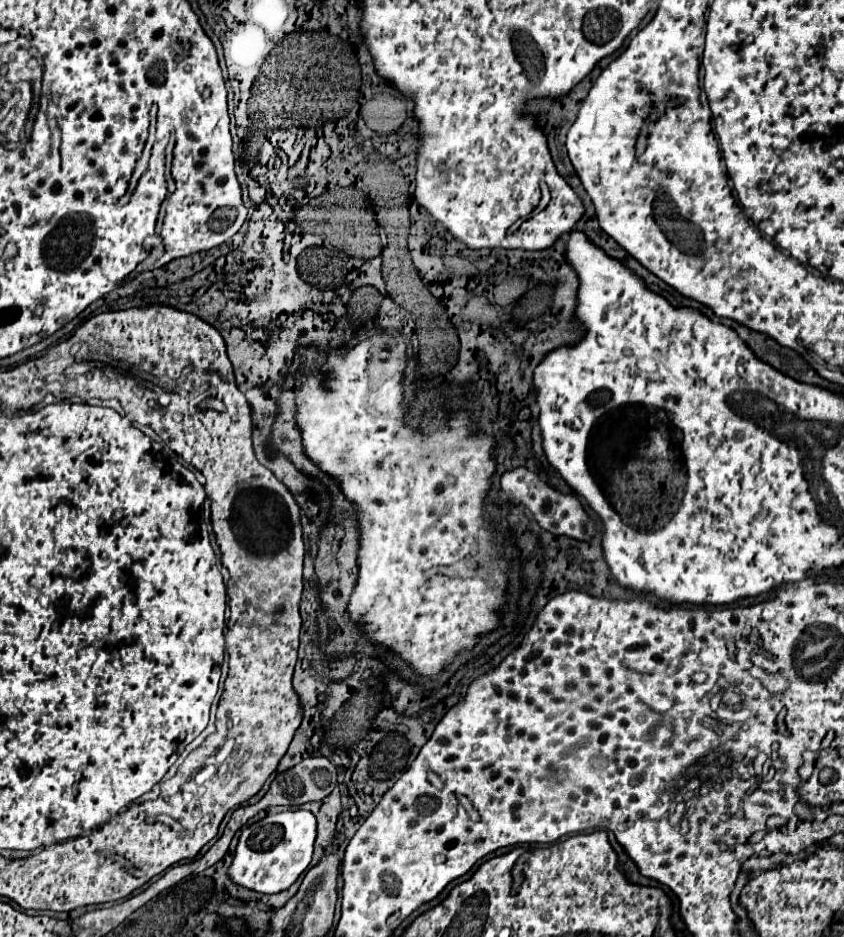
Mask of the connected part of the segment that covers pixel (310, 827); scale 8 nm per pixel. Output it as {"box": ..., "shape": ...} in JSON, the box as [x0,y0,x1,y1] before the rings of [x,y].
{"box":[229,809,317,893],"shape":[[[289,809],[283,813],[267,815],[257,823],[243,827],[229,873],[233,875],[233,881],[257,893],[285,891],[311,865],[315,837],[317,837],[317,819],[311,811]]]}

